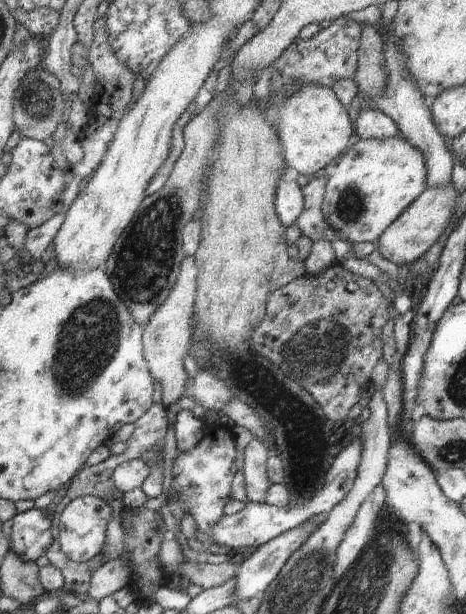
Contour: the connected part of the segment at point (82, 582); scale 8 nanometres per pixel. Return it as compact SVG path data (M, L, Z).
M54 541L47 549L46 557L48 557L49 563L62 573L65 581L64 589L72 591L73 594L87 594L92 574L103 564L102 554L104 552L105 549L87 562L75 562L68 559L60 549L59 543Z

